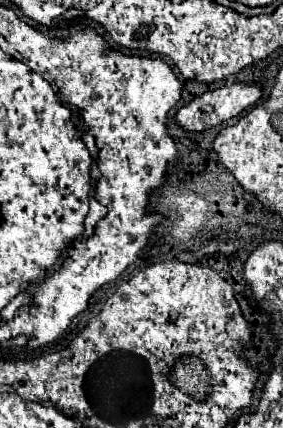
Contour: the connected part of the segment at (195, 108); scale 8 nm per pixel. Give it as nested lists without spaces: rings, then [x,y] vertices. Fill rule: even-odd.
[[[229,84],[217,90],[209,90],[199,98],[193,98],[175,114],[175,122],[185,132],[203,132],[239,116],[259,98],[259,84]]]

